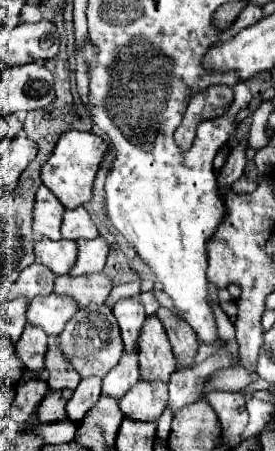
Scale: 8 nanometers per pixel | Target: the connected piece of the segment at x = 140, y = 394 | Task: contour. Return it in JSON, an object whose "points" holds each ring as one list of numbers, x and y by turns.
{"points":[[135,385,127,397,119,399,125,417,133,421,157,421,167,405,167,385]]}

